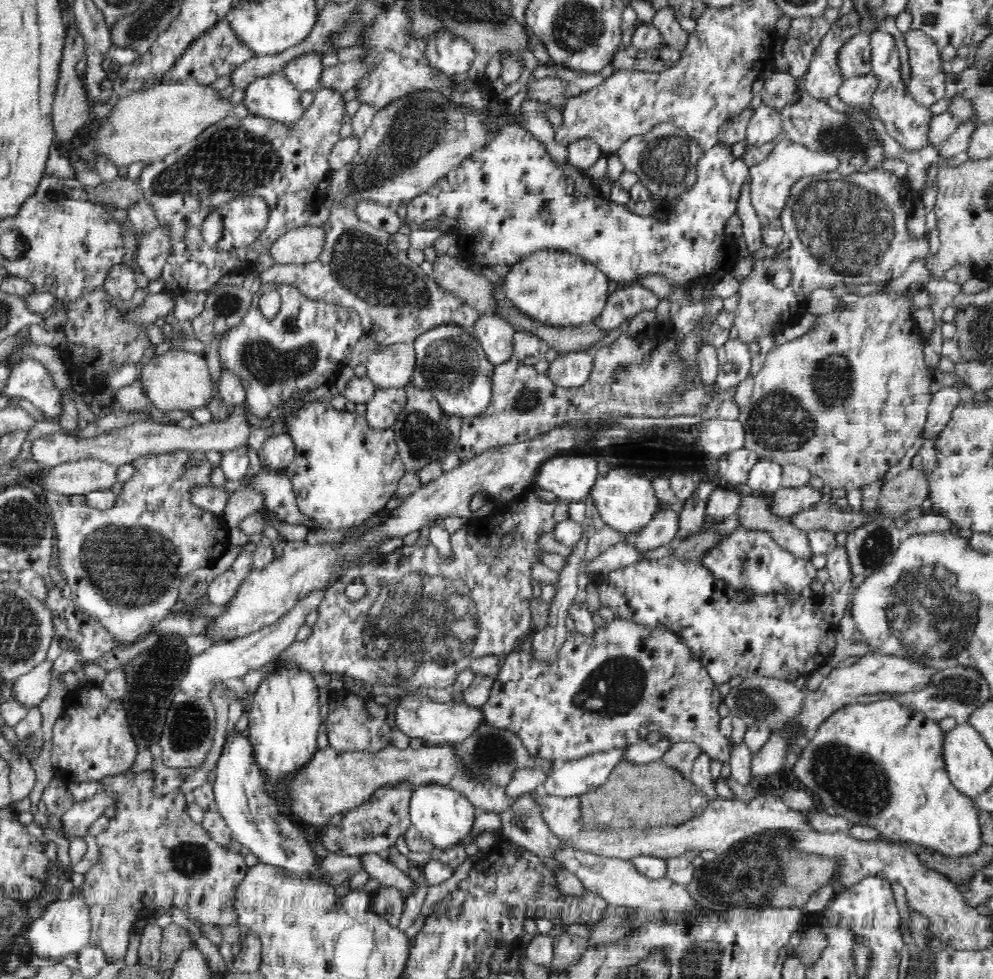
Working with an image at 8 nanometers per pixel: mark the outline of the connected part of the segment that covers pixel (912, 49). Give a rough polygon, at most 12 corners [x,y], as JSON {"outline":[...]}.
{"outline":[[906,32],[908,91],[930,107],[949,80],[934,37]]}

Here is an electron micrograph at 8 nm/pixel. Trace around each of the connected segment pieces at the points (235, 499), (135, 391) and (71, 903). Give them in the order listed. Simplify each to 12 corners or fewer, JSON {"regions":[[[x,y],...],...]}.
{"regions":[[[253,489],[229,494],[221,516],[228,528],[263,508]],[[142,379],[118,388],[114,400],[128,410],[150,410],[154,423],[168,423],[148,397]],[[82,886],[27,928],[32,952],[63,959],[91,944]]]}

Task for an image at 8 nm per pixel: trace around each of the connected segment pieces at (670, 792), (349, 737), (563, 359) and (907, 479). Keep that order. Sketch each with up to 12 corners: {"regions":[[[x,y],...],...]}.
{"regions":[[[662,759],[623,761],[580,795],[583,822],[650,829],[710,800]],[[345,686],[331,692],[324,728],[336,753],[391,746],[393,728]],[[570,352],[550,362],[548,377],[558,386],[586,384],[593,352]],[[908,467],[883,487],[885,516],[902,515],[929,497],[922,469]]]}

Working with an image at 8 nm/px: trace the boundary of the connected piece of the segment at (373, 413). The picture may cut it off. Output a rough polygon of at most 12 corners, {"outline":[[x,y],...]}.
{"outline":[[406,387],[377,389],[365,417],[388,428],[406,406]]}

